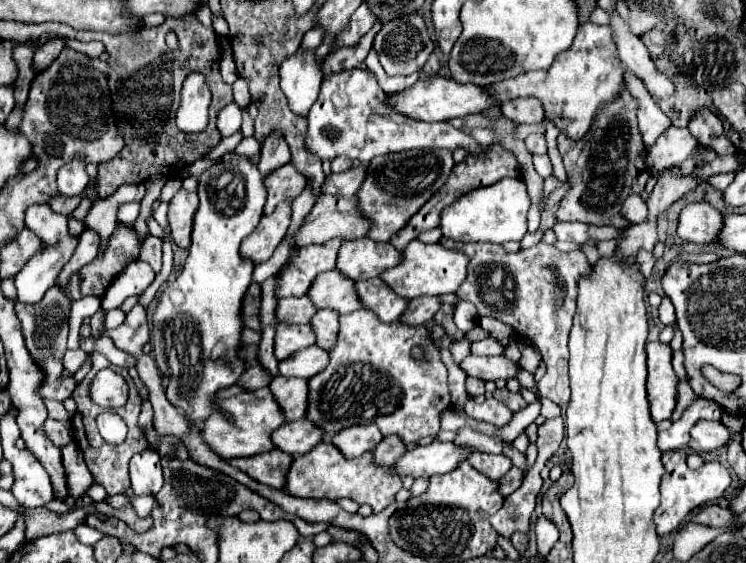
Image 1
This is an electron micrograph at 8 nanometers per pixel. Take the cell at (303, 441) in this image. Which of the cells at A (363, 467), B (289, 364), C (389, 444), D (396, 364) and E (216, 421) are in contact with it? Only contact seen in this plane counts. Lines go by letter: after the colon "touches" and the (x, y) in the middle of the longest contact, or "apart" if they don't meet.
A: touches (310, 449)
B: apart
C: apart
D: touches (315, 426)
E: touches (273, 431)

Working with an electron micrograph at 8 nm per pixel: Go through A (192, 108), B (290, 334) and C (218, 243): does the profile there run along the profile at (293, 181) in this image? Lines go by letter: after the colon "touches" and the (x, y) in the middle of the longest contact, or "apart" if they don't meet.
A: apart
B: apart
C: touches (266, 195)

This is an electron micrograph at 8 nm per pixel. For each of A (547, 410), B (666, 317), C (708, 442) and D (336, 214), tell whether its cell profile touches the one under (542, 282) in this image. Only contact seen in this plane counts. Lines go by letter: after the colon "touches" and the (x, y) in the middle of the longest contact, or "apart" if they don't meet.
A: touches (551, 400)
B: apart
C: apart
D: apart

